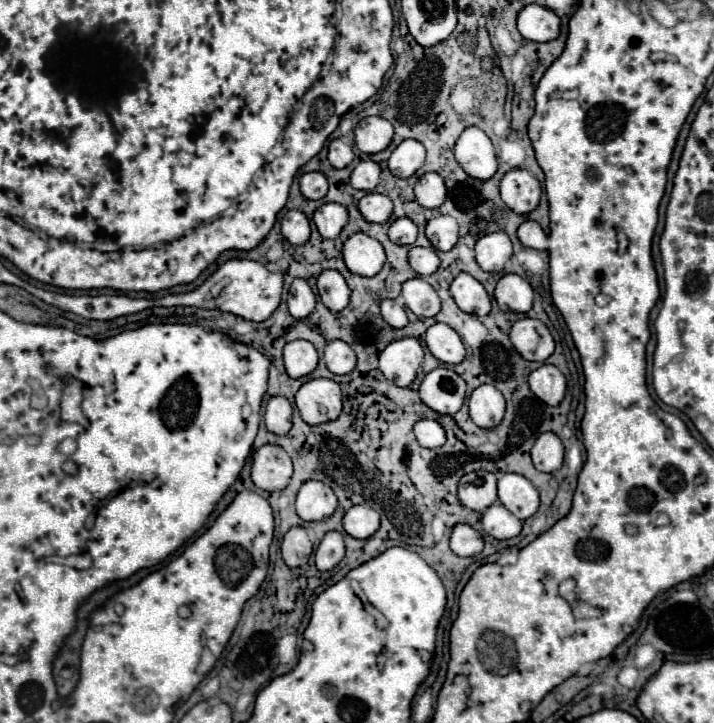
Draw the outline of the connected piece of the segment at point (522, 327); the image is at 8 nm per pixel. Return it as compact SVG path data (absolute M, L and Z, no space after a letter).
M535 318L517 320L509 336L513 346L525 360L545 362L555 350L555 342L549 328L541 320L535 320Z

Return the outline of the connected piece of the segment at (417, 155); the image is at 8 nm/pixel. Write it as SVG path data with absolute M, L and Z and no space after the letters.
M417 140L401 142L389 156L389 170L397 178L413 176L425 162L425 148Z

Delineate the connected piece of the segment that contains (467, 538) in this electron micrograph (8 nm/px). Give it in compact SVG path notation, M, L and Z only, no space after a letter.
M463 522L453 526L449 544L457 556L475 556L483 550L483 540L481 540L479 532Z

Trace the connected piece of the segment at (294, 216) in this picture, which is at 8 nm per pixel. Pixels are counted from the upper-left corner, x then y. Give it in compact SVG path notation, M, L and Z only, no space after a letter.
M289 210L289 212L285 212L283 218L281 218L281 234L293 246L305 244L309 240L309 234L311 234L307 216L301 210Z

